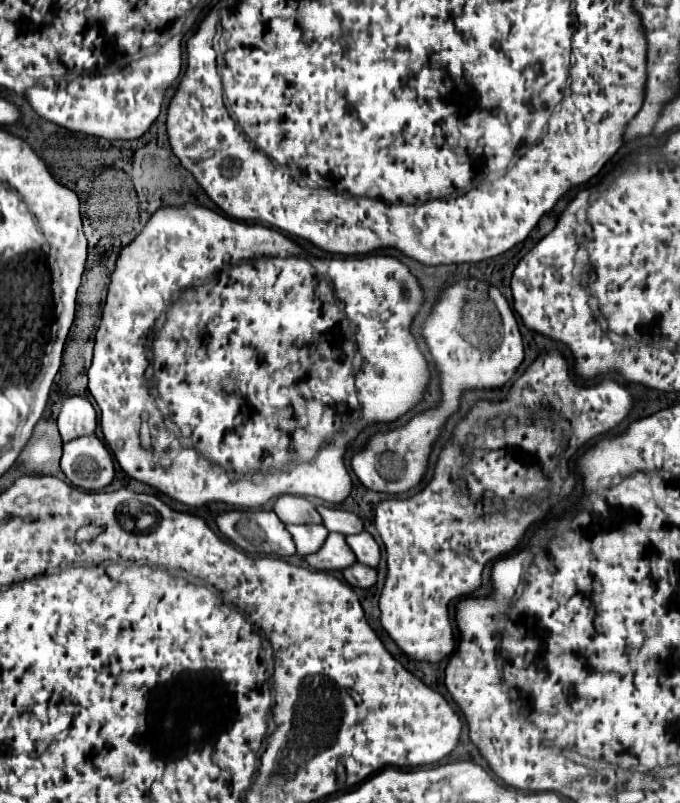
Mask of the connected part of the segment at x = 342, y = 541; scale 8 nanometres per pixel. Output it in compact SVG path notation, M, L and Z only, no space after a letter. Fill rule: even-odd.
M330 533L324 549L320 549L316 555L306 557L306 561L318 571L344 571L356 563L356 555L350 551L344 535Z

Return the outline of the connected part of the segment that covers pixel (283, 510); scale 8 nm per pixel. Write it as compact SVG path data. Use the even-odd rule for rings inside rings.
M282 495L278 497L278 501L274 503L274 513L286 523L322 523L320 513L316 511L316 507L312 507L314 503L310 503L304 497L294 497L294 495Z

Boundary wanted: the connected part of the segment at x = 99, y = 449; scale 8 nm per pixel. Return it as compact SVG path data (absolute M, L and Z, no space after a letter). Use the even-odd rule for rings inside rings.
M96 435L66 443L60 467L68 481L84 491L102 491L114 481L112 455Z

